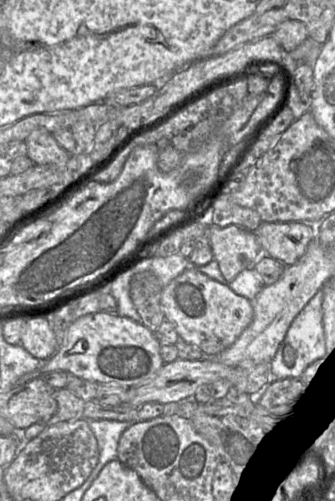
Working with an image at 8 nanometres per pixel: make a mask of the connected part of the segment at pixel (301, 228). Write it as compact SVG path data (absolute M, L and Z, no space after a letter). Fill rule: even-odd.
M263 222L254 231L265 254L285 266L294 265L305 254L309 243L317 237L316 226L303 222Z

